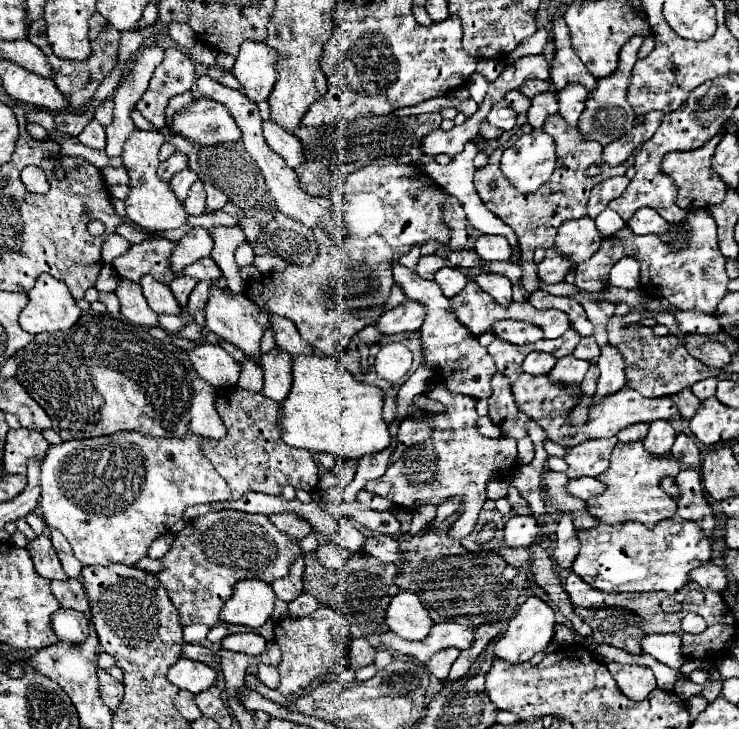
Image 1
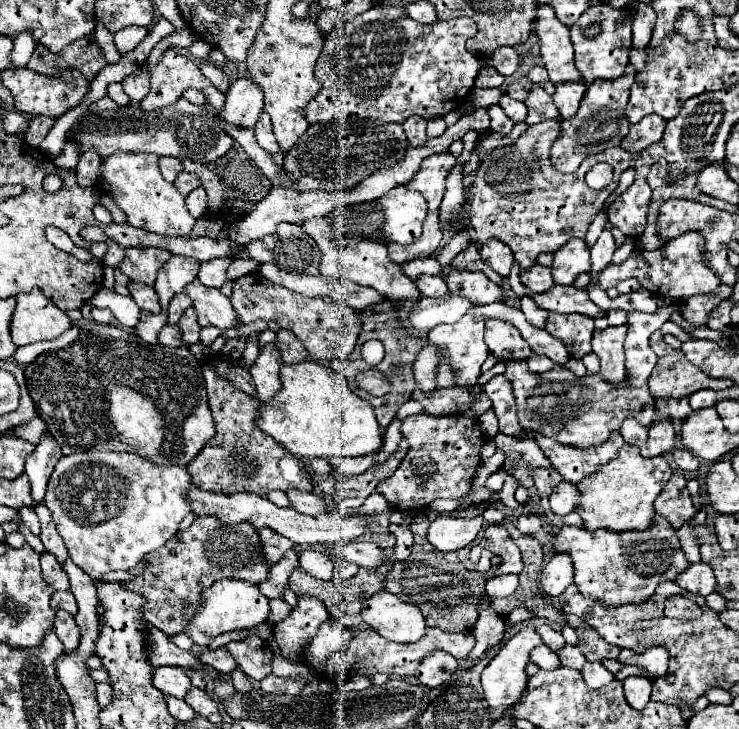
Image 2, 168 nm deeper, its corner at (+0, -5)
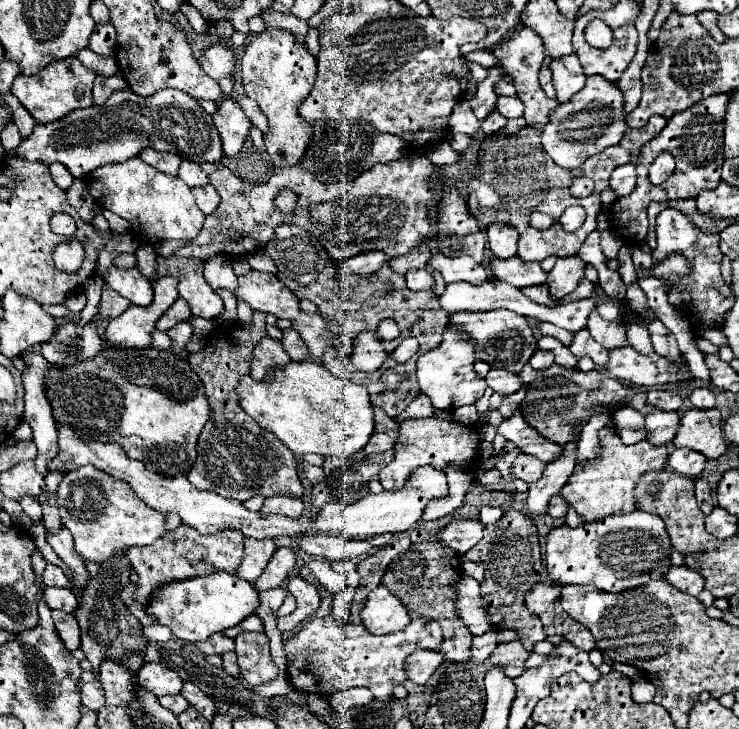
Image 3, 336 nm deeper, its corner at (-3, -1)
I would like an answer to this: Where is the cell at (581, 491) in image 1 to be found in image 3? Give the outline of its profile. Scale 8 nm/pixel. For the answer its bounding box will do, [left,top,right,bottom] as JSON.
[547,495,569,519]

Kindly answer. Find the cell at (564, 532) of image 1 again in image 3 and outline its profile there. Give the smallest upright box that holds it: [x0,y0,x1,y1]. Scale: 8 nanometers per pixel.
[525,583,561,615]

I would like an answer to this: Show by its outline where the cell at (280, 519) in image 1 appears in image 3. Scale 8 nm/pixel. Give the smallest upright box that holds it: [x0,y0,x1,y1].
[235,539,275,583]

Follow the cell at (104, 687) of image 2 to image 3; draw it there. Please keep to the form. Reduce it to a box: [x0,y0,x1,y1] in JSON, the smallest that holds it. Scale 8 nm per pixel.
[77,671,103,711]

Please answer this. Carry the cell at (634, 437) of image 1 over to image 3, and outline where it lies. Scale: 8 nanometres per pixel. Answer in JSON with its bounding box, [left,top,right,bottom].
[613,407,643,429]

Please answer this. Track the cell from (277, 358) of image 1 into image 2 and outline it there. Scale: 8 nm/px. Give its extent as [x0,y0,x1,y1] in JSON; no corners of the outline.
[250,345,282,403]

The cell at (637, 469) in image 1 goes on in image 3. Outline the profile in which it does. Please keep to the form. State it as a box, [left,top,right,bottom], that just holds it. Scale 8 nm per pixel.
[559,427,667,521]

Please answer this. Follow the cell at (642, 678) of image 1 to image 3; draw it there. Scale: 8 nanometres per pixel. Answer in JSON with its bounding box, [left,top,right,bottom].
[633,679,655,703]

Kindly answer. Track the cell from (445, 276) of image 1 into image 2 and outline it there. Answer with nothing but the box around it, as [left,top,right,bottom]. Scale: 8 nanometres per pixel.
[416,275,450,297]

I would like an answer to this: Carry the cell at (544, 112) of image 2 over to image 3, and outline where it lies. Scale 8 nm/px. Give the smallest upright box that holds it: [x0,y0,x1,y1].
[491,27,559,129]

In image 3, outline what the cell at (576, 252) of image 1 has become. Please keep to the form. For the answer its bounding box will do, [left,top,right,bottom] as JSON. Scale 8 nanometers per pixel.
[547,255,585,299]

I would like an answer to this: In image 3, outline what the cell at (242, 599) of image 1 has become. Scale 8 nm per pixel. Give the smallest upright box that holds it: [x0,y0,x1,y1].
[145,571,257,643]

